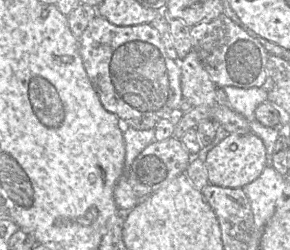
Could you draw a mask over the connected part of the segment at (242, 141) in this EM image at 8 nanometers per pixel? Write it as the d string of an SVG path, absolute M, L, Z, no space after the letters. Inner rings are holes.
M252 132L229 134L216 147L208 151L204 162L210 184L229 188L243 188L257 179L266 167L266 148L263 141Z

